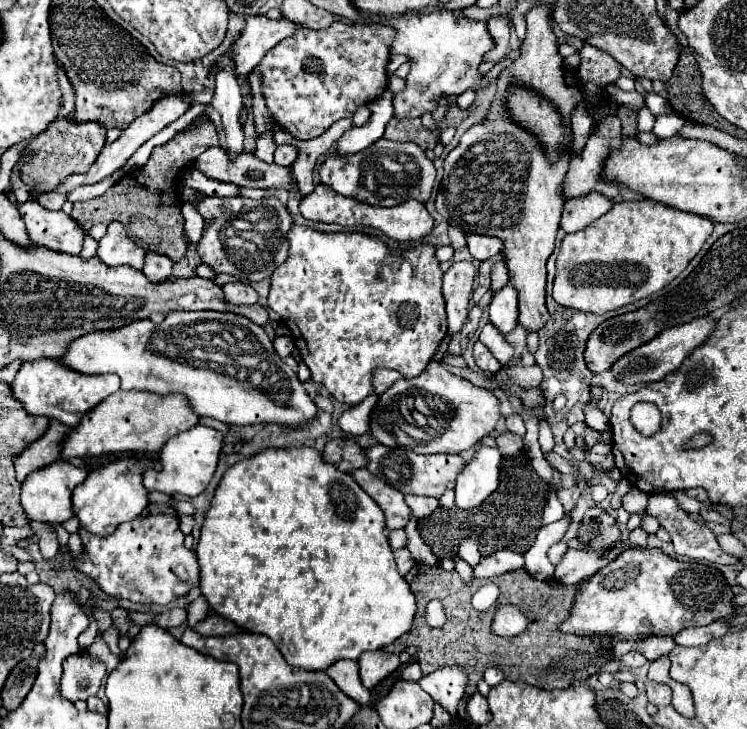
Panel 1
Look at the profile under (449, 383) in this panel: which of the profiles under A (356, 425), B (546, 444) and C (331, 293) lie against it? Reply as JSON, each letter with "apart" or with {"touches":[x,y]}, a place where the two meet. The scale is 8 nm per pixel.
{"A":{"touches":[372,413]},"B":"apart","C":{"touches":[421,372]}}

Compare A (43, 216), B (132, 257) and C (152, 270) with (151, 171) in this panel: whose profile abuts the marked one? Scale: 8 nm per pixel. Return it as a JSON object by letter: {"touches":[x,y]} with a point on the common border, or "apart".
{"A":{"touches":[77,222]},"B":{"touches":[128,234]},"C":{"touches":[161,254]}}

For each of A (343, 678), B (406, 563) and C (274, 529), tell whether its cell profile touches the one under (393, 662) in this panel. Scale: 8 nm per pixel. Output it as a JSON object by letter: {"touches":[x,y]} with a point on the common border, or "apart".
{"A":{"touches":[359,677]},"B":"apart","C":{"touches":[368,650]}}

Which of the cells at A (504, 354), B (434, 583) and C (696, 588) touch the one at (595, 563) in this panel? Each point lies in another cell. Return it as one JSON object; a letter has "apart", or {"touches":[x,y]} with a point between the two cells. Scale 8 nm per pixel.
{"A":"apart","B":{"touches":[568,583]},"C":{"touches":[607,564]}}

